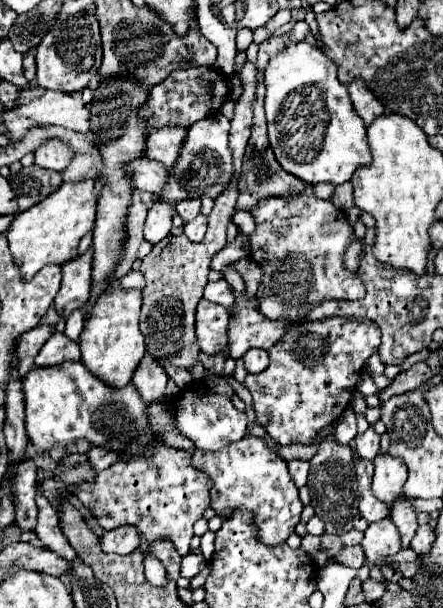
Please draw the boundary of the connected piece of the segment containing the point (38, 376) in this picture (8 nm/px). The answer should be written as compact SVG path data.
M67 361L55 367L33 367L23 377L25 393L25 429L39 453L49 451L55 443L69 445L81 439L97 447L115 449L123 457L141 455L143 449L155 443L151 435L145 403L129 383L121 389L111 389L93 377L81 361Z

